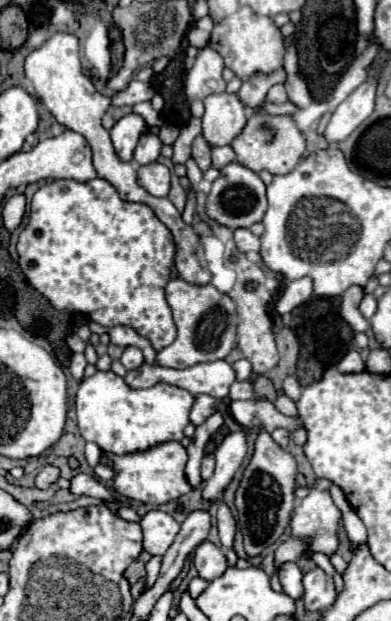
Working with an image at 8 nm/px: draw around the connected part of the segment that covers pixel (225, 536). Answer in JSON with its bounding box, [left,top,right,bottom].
[218,503,238,567]

